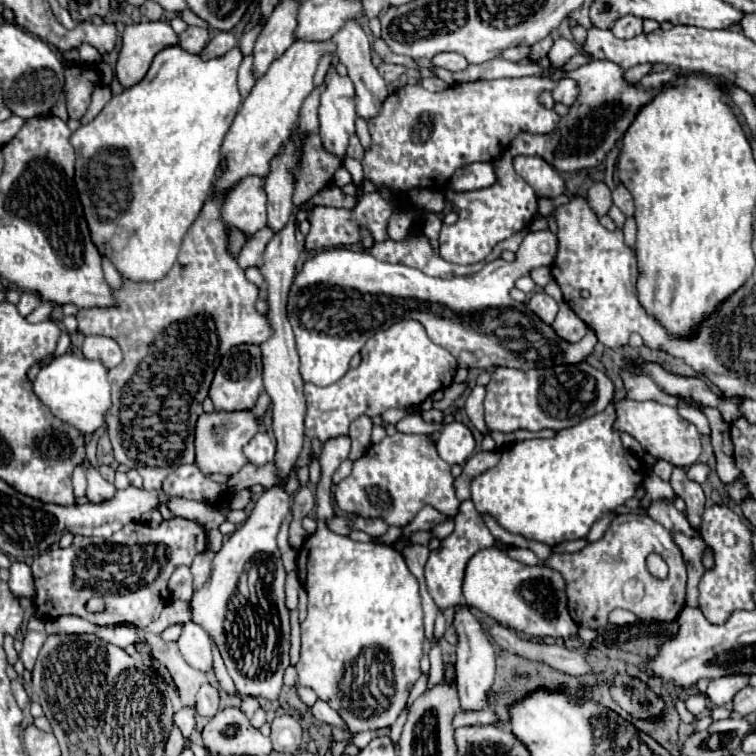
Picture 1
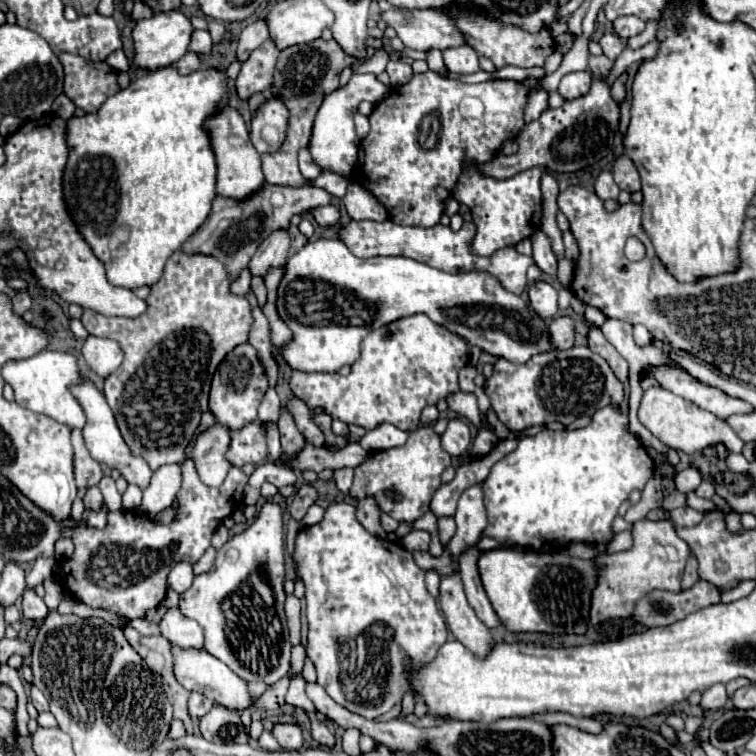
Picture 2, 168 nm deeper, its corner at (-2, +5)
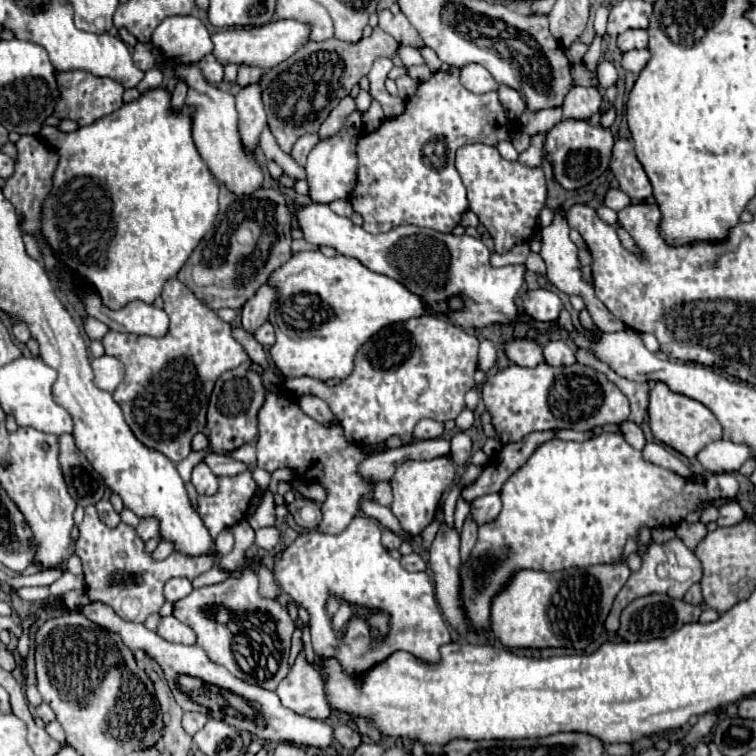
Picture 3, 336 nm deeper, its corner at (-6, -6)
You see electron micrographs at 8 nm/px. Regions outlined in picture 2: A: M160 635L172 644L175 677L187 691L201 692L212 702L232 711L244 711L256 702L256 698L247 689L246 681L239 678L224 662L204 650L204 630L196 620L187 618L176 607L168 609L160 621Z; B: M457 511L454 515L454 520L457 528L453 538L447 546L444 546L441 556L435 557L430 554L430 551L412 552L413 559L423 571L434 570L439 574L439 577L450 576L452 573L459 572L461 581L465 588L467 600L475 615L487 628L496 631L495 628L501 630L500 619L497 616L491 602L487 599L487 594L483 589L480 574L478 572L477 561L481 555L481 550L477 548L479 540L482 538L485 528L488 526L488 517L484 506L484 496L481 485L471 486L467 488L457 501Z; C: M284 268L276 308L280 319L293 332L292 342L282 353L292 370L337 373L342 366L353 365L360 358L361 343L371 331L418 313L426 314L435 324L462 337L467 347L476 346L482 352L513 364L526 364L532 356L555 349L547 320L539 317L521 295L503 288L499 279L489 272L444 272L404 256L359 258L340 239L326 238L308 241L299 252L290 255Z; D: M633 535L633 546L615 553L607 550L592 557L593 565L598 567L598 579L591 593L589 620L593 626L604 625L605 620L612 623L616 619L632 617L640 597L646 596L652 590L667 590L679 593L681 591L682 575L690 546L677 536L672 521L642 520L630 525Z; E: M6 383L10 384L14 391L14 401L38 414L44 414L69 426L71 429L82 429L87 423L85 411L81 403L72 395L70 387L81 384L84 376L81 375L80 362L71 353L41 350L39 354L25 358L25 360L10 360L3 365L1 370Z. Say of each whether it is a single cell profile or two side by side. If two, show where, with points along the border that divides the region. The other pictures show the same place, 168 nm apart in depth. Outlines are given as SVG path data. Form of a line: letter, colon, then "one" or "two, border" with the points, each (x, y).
A: two, border (172, 645), (174, 644), (181, 648), (193, 647), (203, 649)
B: two, border (476, 547), (467, 549), (460, 556), (458, 559), (458, 570)
C: one
D: one
E: one

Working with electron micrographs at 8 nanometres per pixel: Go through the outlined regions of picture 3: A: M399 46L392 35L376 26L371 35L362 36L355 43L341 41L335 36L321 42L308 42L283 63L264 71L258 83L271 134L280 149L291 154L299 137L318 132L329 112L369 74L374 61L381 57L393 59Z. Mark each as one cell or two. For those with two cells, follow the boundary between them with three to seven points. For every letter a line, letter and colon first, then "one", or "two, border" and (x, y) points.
A: one

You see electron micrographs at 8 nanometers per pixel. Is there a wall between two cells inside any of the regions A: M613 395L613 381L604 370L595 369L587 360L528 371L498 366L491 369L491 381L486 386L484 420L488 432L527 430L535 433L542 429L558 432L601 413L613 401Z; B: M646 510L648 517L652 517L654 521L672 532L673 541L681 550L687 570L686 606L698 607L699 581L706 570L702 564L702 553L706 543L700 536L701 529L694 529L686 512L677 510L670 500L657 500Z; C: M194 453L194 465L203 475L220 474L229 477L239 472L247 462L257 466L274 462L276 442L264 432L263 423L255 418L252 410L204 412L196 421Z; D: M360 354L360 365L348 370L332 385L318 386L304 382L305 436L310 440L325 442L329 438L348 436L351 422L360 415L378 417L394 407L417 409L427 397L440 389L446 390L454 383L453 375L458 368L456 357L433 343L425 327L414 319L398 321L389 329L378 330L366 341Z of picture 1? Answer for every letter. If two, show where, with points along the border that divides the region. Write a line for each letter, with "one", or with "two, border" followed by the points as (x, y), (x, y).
A: one
B: two, border (672, 533), (679, 531), (689, 536), (699, 536)
C: two, border (263, 429), (260, 429), (242, 448), (244, 457), (248, 461)
D: one

